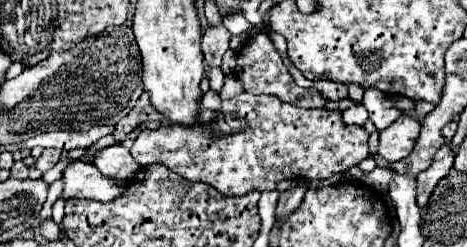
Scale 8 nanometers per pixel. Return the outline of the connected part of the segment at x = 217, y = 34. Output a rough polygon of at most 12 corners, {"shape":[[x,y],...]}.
{"shape":[[223,24],[203,32],[203,56],[219,66],[231,34]]}

